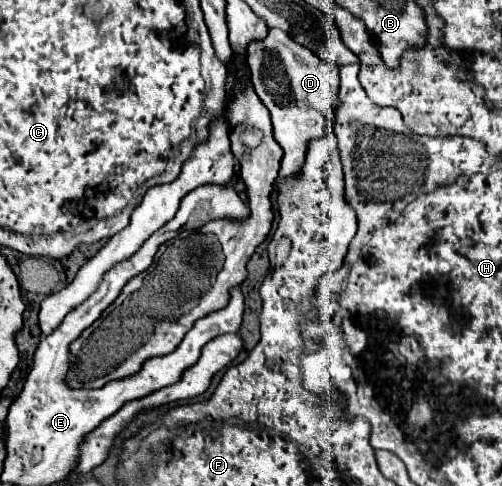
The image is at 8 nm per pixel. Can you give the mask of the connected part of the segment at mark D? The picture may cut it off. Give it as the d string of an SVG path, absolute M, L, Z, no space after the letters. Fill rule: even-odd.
M269 30L265 40L251 44L247 60L255 94L269 110L273 120L273 136L285 152L279 178L295 178L303 170L309 142L331 132L335 126L335 112L339 104L339 70L327 62L319 62L311 50L297 46L297 42L291 42L291 38L279 30Z

